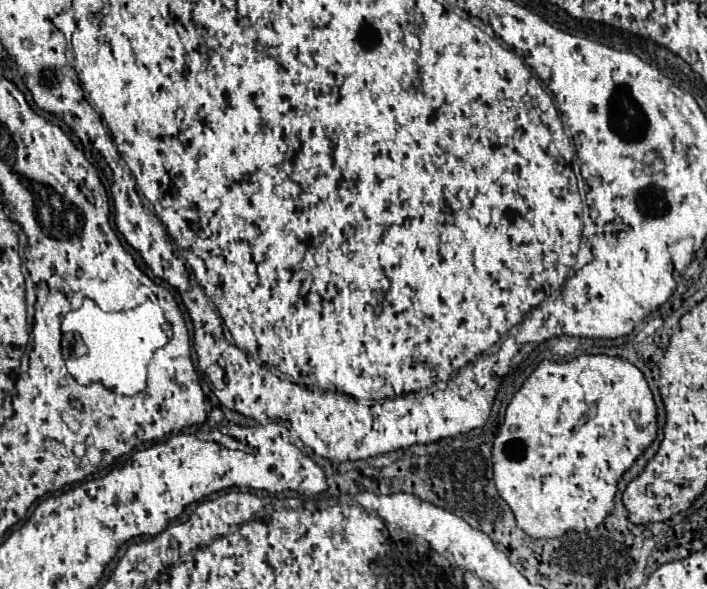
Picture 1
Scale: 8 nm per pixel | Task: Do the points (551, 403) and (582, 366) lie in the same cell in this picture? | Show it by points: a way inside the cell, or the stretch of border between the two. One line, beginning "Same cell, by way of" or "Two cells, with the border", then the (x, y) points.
Same cell, by way of (560, 393), (570, 377)

